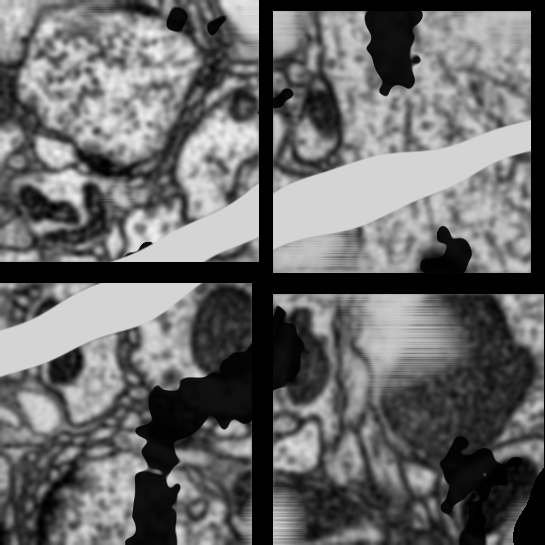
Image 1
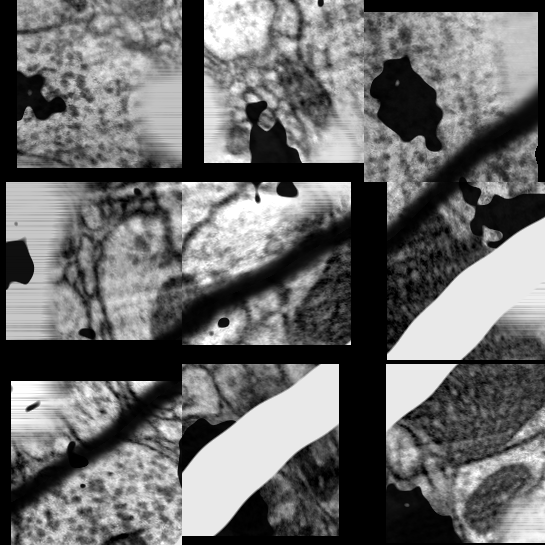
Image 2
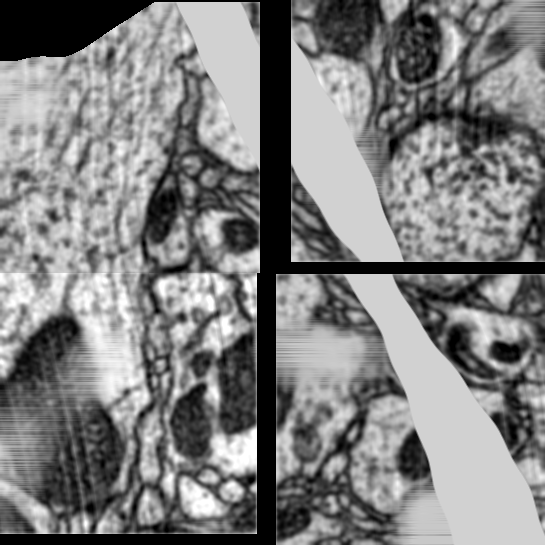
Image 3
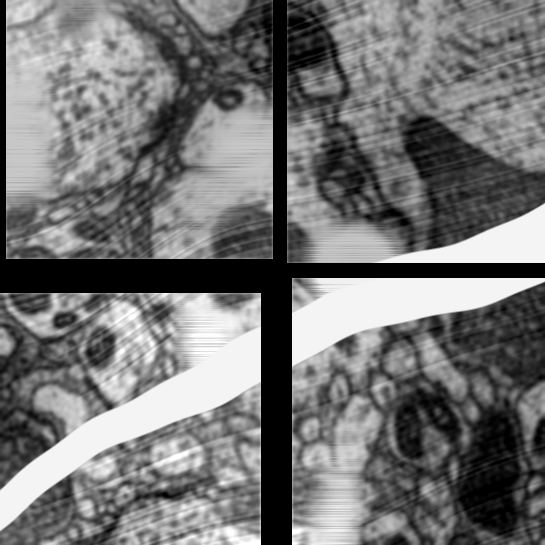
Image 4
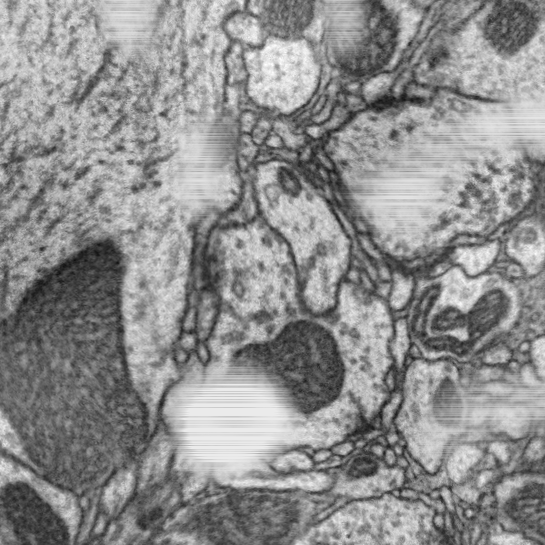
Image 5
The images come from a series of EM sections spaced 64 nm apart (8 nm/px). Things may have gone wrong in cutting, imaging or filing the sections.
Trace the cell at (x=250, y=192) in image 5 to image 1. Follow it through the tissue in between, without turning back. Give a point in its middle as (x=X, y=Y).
(x=287, y=160)

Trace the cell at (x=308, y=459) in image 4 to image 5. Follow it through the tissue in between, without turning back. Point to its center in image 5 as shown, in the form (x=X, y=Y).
(x=292, y=460)

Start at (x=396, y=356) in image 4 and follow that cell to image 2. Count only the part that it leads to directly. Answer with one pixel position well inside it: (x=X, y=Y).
(x=267, y=338)

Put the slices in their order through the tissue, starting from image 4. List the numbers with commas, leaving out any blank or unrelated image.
4, 2, 5, 1, 3

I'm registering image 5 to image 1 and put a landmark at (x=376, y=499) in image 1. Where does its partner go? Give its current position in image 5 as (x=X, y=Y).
(x=152, y=517)

